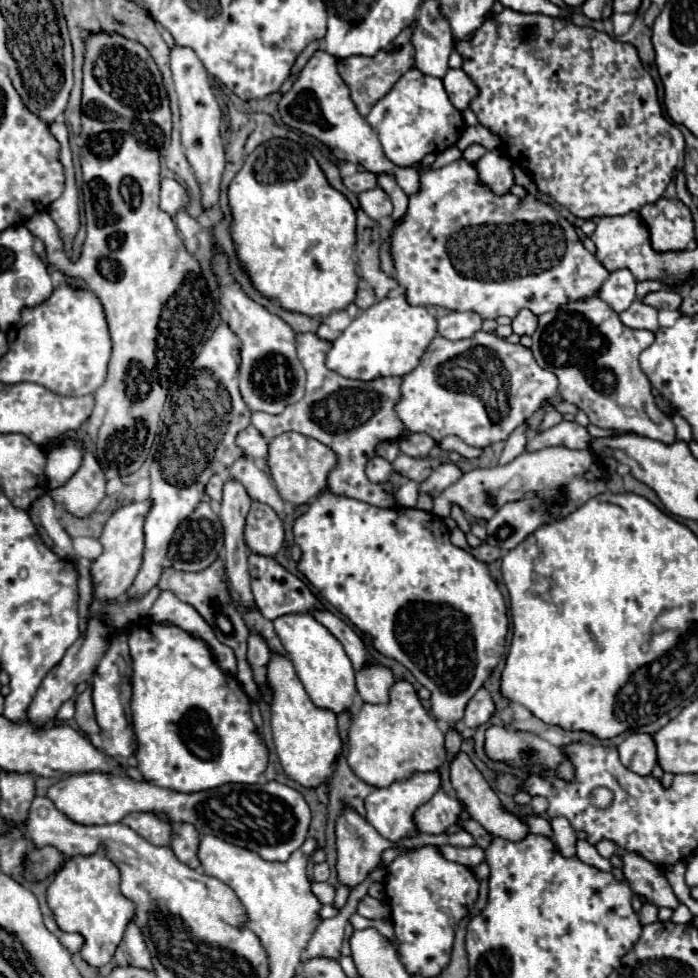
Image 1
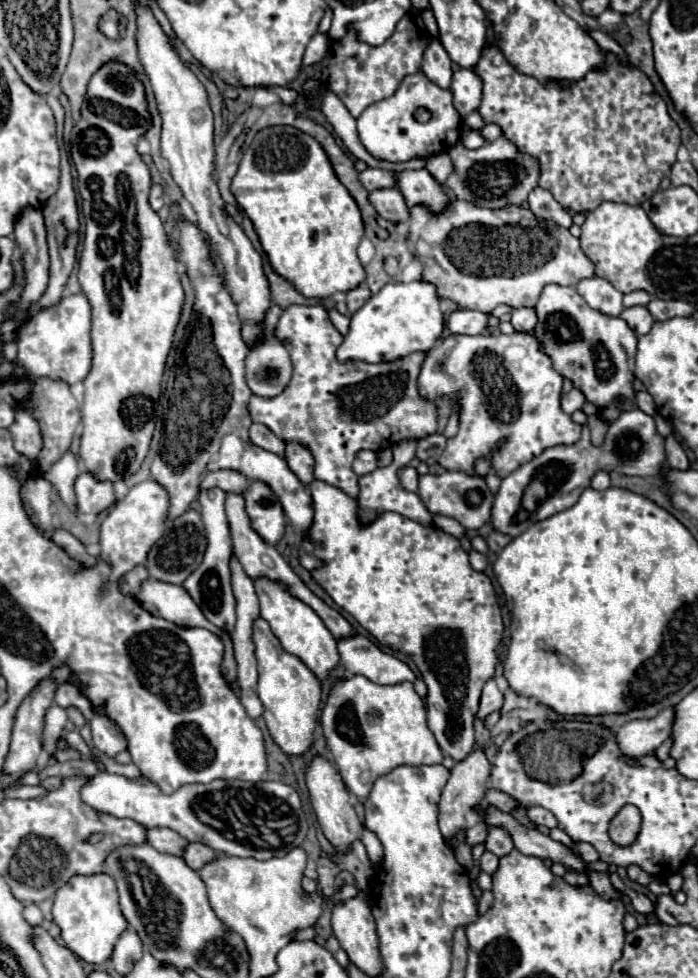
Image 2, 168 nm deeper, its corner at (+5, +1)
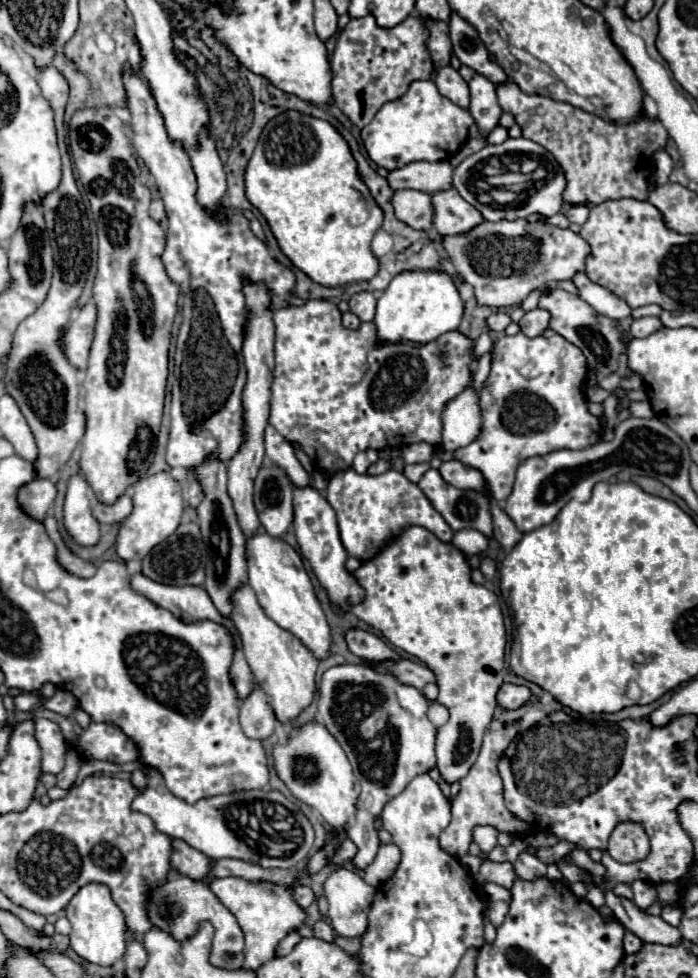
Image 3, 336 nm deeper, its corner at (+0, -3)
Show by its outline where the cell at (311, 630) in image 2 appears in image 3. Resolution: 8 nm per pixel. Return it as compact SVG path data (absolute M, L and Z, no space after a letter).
M256 532L246 538L246 560L248 584L256 592L256 598L266 616L272 618L278 626L284 626L284 630L296 634L318 660L326 658L330 654L330 628L298 552L282 538L274 538L266 532Z

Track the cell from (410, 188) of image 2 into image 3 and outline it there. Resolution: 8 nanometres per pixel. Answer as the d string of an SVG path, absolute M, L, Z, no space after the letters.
M448 188L442 190L440 194L434 194L432 202L434 202L433 224L427 231L432 239L435 235L466 234L484 222L482 214L472 204L464 202L464 198L460 198L456 188Z

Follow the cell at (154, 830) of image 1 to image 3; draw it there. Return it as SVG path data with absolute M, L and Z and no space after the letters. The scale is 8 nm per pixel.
M174 840L174 852L172 852L172 866L182 874L192 880L202 880L210 884L210 860L188 846L184 840Z

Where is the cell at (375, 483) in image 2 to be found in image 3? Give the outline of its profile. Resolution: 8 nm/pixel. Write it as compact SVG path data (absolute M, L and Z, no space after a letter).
M352 468L340 470L330 478L326 500L338 514L342 544L346 546L350 556L358 558L360 562L372 560L390 538L398 536L408 526L422 526L442 542L450 542L454 536L450 526L434 510L422 490L396 470L388 470L380 476L356 474Z

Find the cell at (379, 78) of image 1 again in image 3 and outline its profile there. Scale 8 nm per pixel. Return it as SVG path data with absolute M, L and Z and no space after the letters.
M372 14L352 18L340 32L332 54L332 90L336 106L358 126L372 122L376 112L390 100L400 98L414 80L430 80L434 66L426 50L428 30L418 16L408 16L400 26L380 28Z

